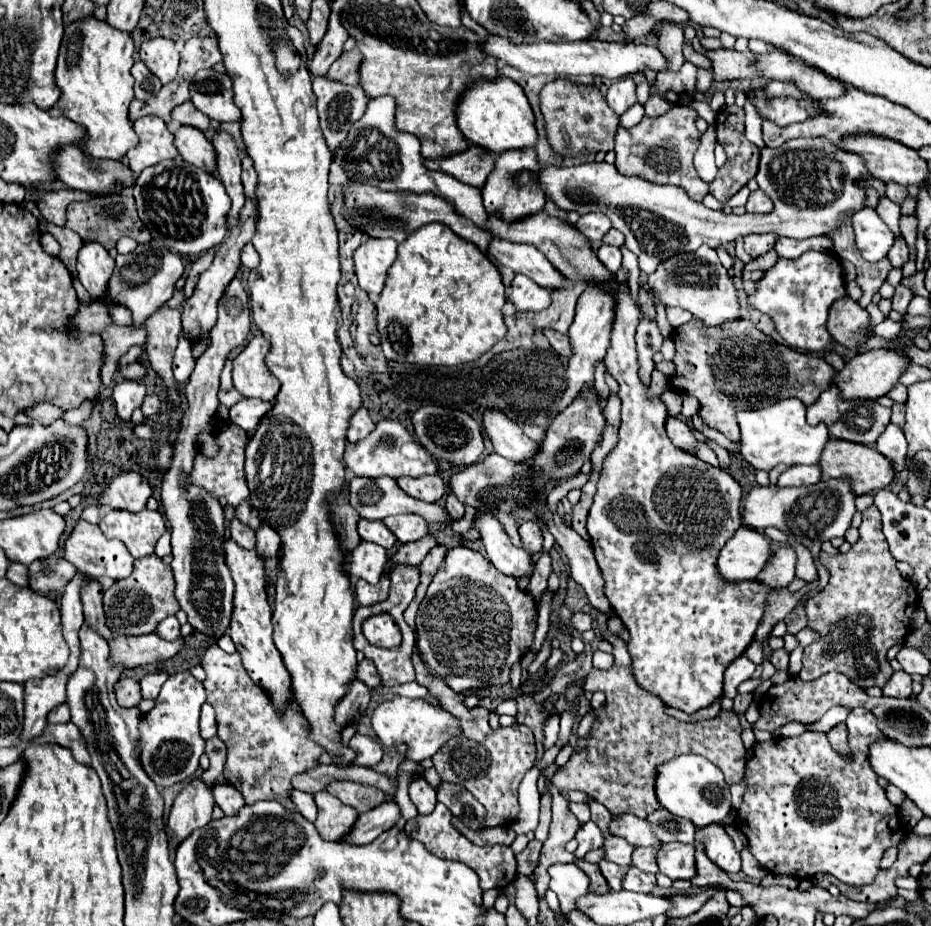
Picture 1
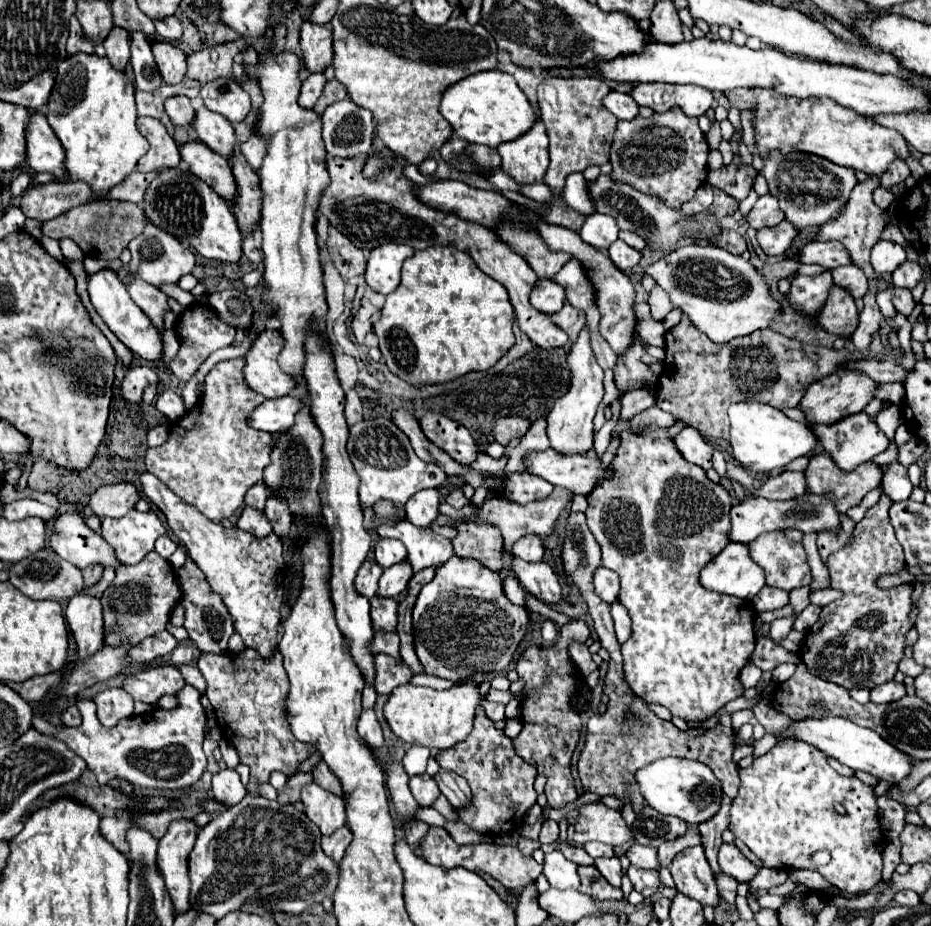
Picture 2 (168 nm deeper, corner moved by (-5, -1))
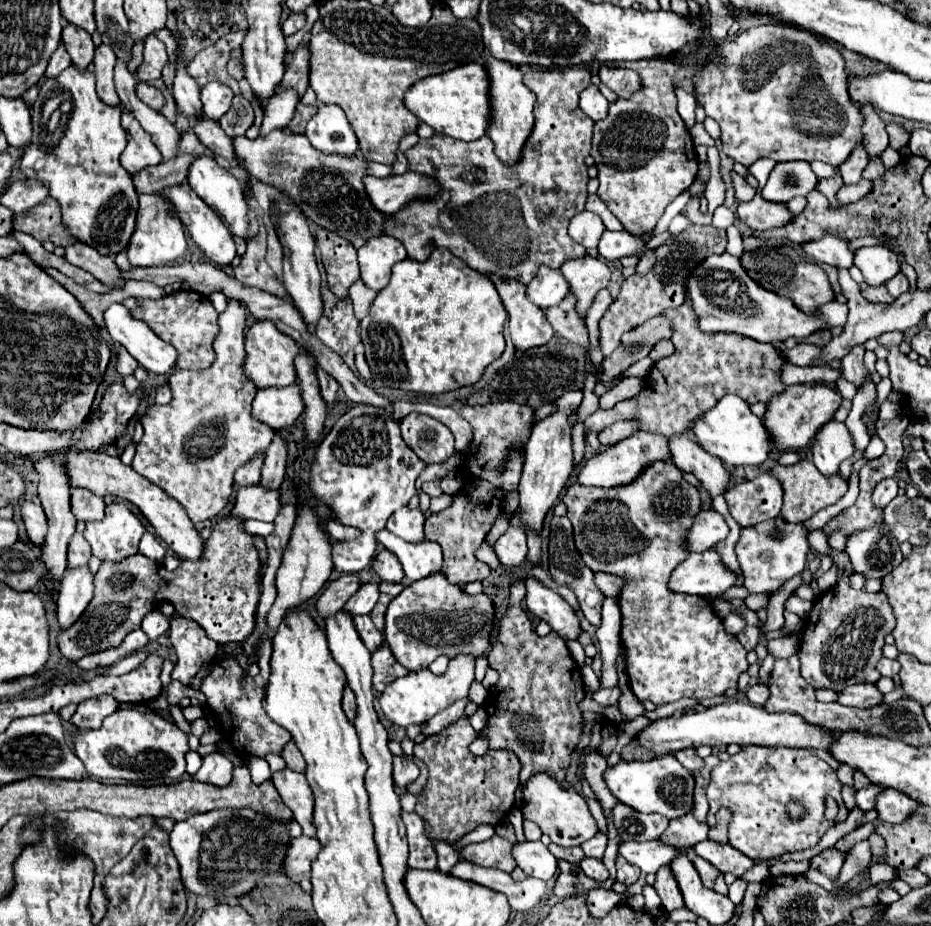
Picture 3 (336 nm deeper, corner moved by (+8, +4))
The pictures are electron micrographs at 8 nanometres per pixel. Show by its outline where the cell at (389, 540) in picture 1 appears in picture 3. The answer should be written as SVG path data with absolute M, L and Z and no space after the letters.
M384 548L372 560L372 568L384 582L402 582L402 578L404 578L398 558L390 550L384 550Z

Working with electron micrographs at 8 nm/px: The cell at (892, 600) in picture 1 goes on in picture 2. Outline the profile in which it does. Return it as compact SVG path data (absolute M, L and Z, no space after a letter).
M881 495L879 503L855 525L849 543L829 555L827 567L831 573L831 587L841 591L841 597L821 609L821 615L805 635L801 649L801 659L809 667L809 673L845 689L873 689L875 685L893 681L897 663L903 659L905 635L913 627L913 621L909 619L913 585L903 583L887 591L875 585L879 575L897 573L905 565L903 547L889 521L891 505L893 501L887 495Z

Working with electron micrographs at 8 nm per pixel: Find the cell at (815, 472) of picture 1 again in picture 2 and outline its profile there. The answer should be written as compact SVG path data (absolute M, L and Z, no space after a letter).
M783 471L777 477L769 477L759 489L751 491L753 497L765 497L771 501L787 501L805 493L805 475L799 471Z

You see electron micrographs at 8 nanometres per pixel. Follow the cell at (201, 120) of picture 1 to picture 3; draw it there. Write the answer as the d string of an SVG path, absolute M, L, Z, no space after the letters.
M138 84L138 86L136 86L136 94L138 94L138 98L140 98L144 104L148 104L148 106L154 108L154 110L162 110L162 106L166 104L162 92L160 92L158 88L154 88L154 86Z

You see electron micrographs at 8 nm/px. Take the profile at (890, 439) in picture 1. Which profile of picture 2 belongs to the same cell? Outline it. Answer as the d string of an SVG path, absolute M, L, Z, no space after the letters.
M897 461L887 465L881 485L883 485L883 493L887 493L893 501L905 501L913 491L913 485L907 477L907 469Z

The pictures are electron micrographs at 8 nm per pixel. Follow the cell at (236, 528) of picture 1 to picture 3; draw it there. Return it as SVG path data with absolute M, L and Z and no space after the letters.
M258 484L258 486L248 486L248 488L238 490L232 516L272 522L276 518L278 510L280 510L278 490L270 492Z

